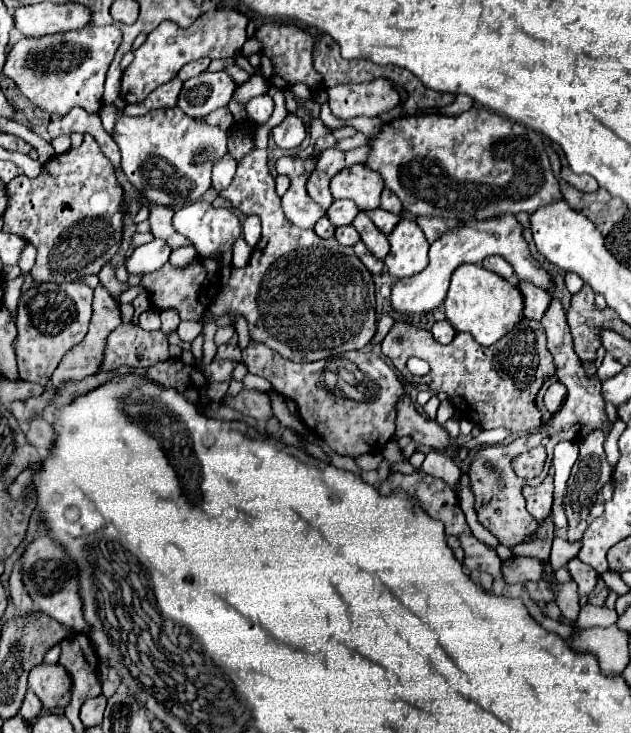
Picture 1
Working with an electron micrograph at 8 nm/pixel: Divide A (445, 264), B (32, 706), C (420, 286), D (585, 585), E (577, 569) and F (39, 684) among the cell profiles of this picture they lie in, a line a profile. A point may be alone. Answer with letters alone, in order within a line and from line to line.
A C
B
D E
F

